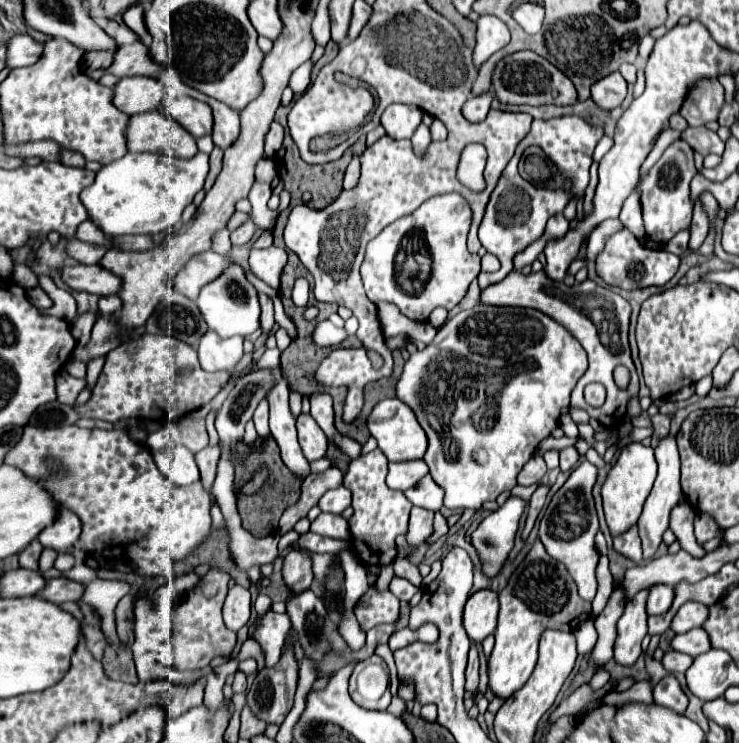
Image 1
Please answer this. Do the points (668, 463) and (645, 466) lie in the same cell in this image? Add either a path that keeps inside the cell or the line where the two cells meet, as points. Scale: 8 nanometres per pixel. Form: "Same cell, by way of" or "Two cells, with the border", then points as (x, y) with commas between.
Two cells, with the border (637, 525), (637, 522), (641, 517), (646, 499), (649, 497), (650, 491), (652, 490), (658, 472), (658, 464), (654, 455), (654, 449)

